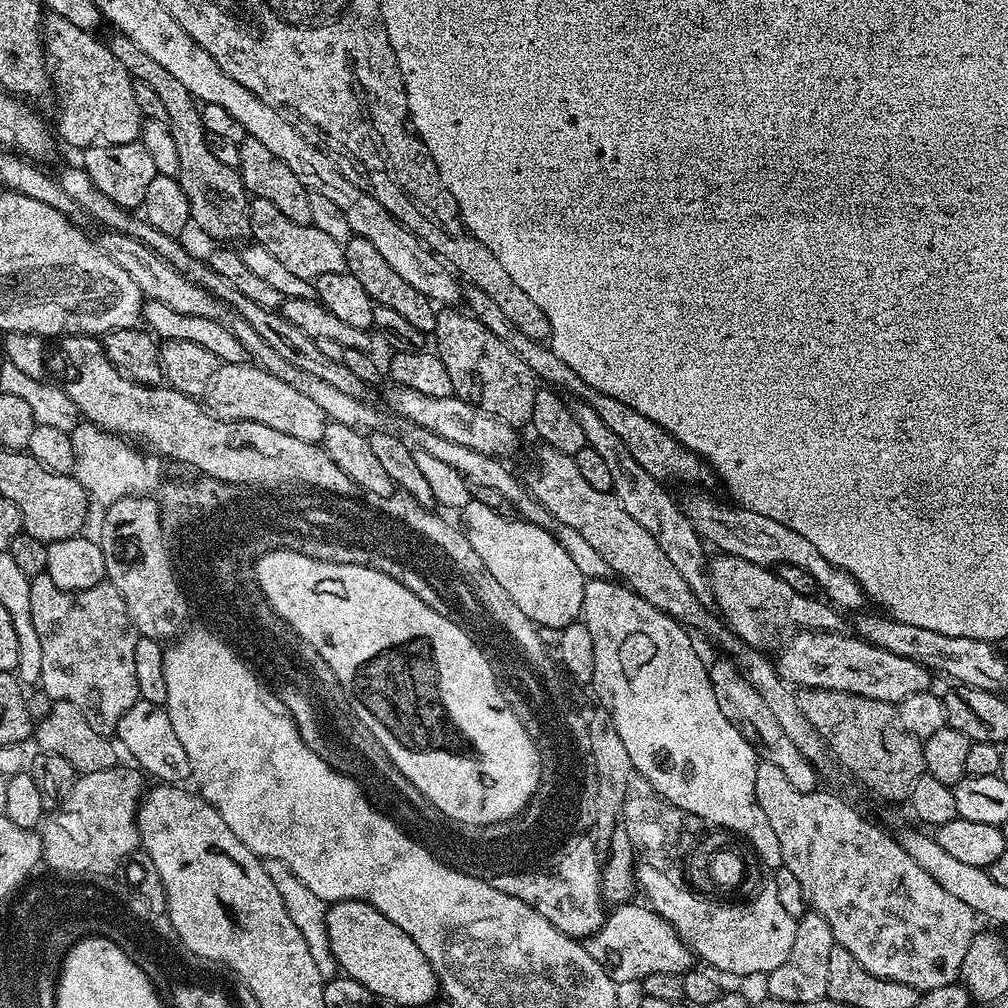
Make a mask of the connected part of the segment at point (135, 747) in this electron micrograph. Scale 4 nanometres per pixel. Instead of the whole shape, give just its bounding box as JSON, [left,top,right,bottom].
[114,700,192,786]

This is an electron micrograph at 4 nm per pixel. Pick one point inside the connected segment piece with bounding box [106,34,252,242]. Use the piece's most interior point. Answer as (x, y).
(220, 205)

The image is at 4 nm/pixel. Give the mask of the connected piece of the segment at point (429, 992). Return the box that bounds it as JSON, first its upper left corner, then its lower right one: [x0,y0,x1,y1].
[326,900,438,1005]

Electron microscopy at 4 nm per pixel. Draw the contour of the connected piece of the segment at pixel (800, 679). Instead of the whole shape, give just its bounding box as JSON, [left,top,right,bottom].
[775,631,929,705]

